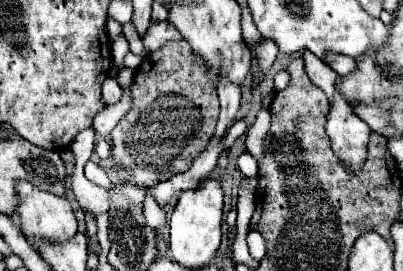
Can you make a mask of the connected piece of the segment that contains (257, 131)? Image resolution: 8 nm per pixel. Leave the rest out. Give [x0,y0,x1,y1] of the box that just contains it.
[246,109,270,159]

